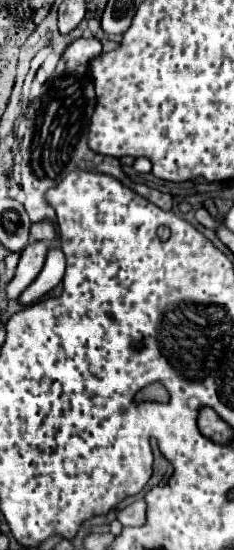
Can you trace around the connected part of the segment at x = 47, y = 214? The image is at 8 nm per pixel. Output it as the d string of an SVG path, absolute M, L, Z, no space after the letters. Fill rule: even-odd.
M79 37L79 39L75 39L65 49L65 53L59 59L57 69L53 71L53 75L43 85L41 97L33 99L31 105L29 105L29 113L25 117L25 135L23 135L23 141L21 141L21 155L23 155L23 161L21 161L21 189L25 193L25 209L27 209L27 213L29 213L29 217L31 217L33 223L43 221L43 219L51 219L53 225L55 225L55 229L57 229L55 211L47 203L47 191L51 187L55 187L69 171L85 169L85 171L109 173L111 177L119 179L121 183L125 183L125 185L129 183L129 179L121 171L121 165L119 165L119 159L117 157L99 155L99 153L95 153L95 151L91 151L87 147L89 119L91 119L91 115L95 111L95 105L97 105L97 97L95 97L95 89L93 89L93 79L91 79L89 65L91 65L91 59L95 59L99 53L101 53L101 41L99 39L95 39L95 37L87 37L87 39L85 37Z

